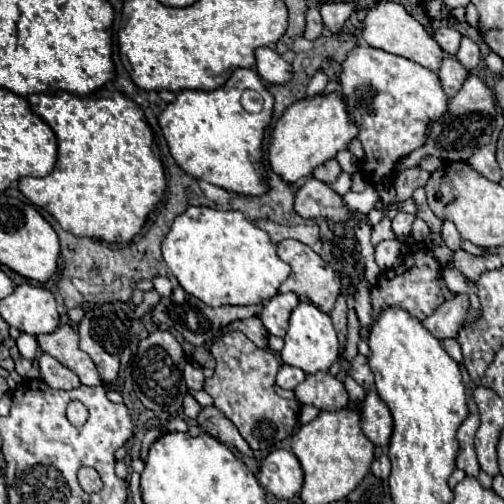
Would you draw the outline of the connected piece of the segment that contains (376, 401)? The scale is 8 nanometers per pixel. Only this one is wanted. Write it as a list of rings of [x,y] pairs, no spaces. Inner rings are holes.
[[[371,391],[363,401],[363,413],[361,413],[361,429],[367,435],[367,439],[377,447],[387,447],[393,435],[393,417],[387,409],[387,405],[379,399],[375,391]]]

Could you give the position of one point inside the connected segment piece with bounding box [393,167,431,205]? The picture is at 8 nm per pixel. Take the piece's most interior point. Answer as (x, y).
(406, 182)

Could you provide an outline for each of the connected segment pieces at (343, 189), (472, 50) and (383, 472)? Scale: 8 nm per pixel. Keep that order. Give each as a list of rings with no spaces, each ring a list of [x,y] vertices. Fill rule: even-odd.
[[[341,173],[335,183],[331,183],[331,189],[337,193],[337,195],[345,195],[349,189],[351,189],[351,175],[349,173]]]
[[[463,37],[463,39],[461,39],[459,53],[457,53],[457,59],[459,59],[459,63],[461,63],[467,71],[475,69],[477,63],[479,63],[479,47],[477,47],[473,41],[469,41],[467,37]]]
[[[381,455],[379,459],[375,459],[375,461],[373,461],[373,465],[371,465],[371,471],[373,471],[373,475],[375,475],[375,477],[379,477],[379,479],[387,479],[387,477],[389,477],[389,473],[391,473],[389,457],[387,457],[387,455]]]

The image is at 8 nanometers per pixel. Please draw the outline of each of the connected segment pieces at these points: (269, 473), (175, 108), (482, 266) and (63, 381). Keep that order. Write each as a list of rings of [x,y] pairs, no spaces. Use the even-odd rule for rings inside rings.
[[[277,449],[263,459],[257,479],[271,495],[289,501],[303,487],[303,469],[291,451]]]
[[[235,69],[229,81],[215,91],[179,91],[177,99],[159,115],[159,125],[175,163],[185,173],[239,195],[261,195],[267,191],[261,143],[271,113],[273,97],[263,87],[259,75],[253,69]],[[245,89],[253,89],[263,97],[261,113],[247,113],[241,107],[239,99]]]
[[[455,251],[455,261],[453,261],[455,269],[459,269],[459,273],[465,277],[465,281],[471,285],[475,283],[485,271],[493,271],[493,269],[501,269],[503,263],[497,255],[487,253],[487,255],[469,255],[465,251]]]
[[[47,353],[39,355],[39,373],[41,373],[41,379],[53,389],[71,391],[71,389],[77,389],[81,385],[79,377],[71,369],[63,367],[57,359],[53,359]]]

